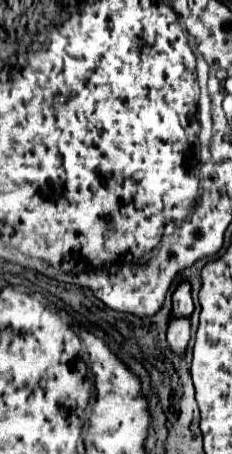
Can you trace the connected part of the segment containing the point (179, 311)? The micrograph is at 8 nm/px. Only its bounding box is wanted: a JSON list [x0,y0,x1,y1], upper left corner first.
[172,281,194,317]

